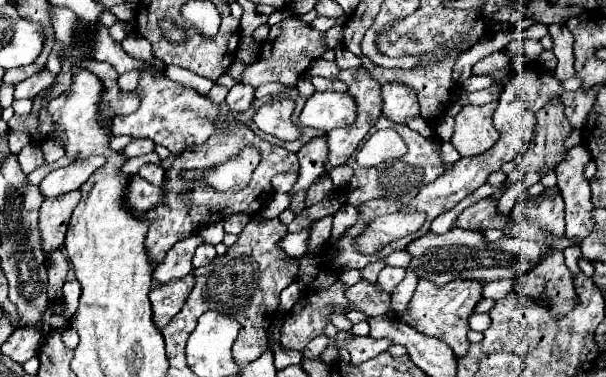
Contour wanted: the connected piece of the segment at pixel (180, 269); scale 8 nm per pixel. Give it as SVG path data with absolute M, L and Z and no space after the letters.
M190 235L188 239L176 243L164 263L158 265L158 269L154 269L152 277L158 281L158 283L166 283L166 281L172 281L172 279L180 279L184 275L188 275L192 271L192 255L196 251L198 245L202 245L202 237L200 235Z

